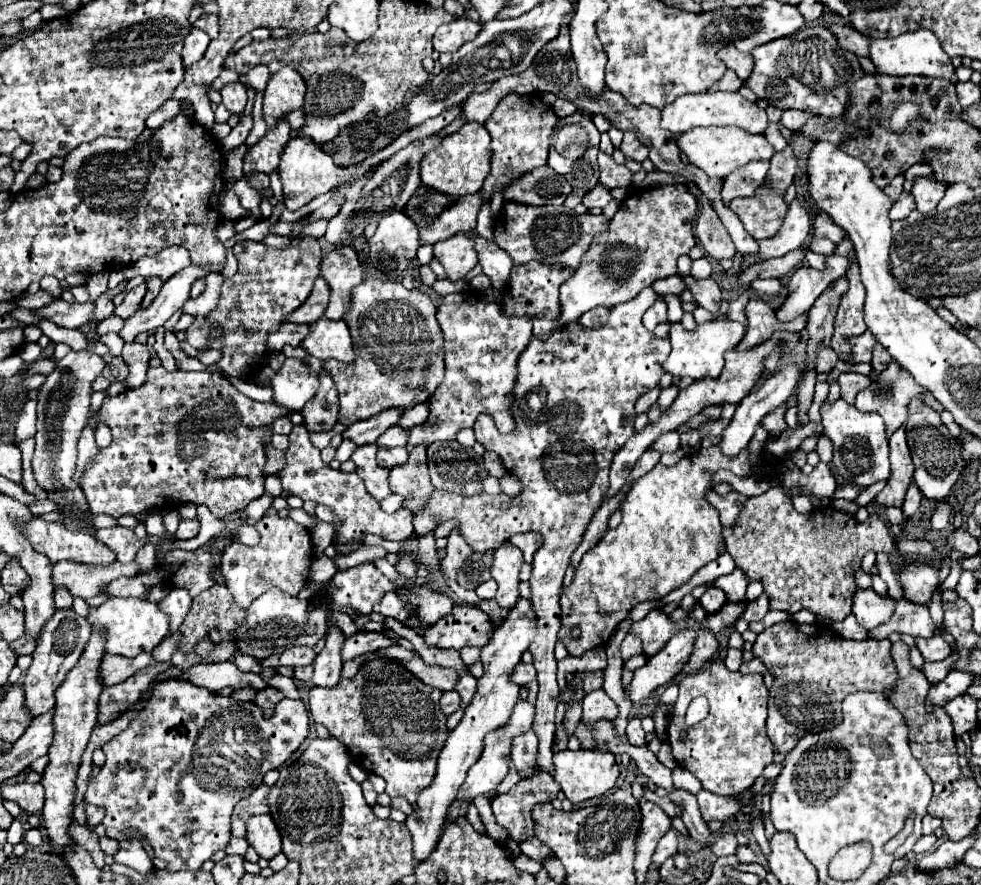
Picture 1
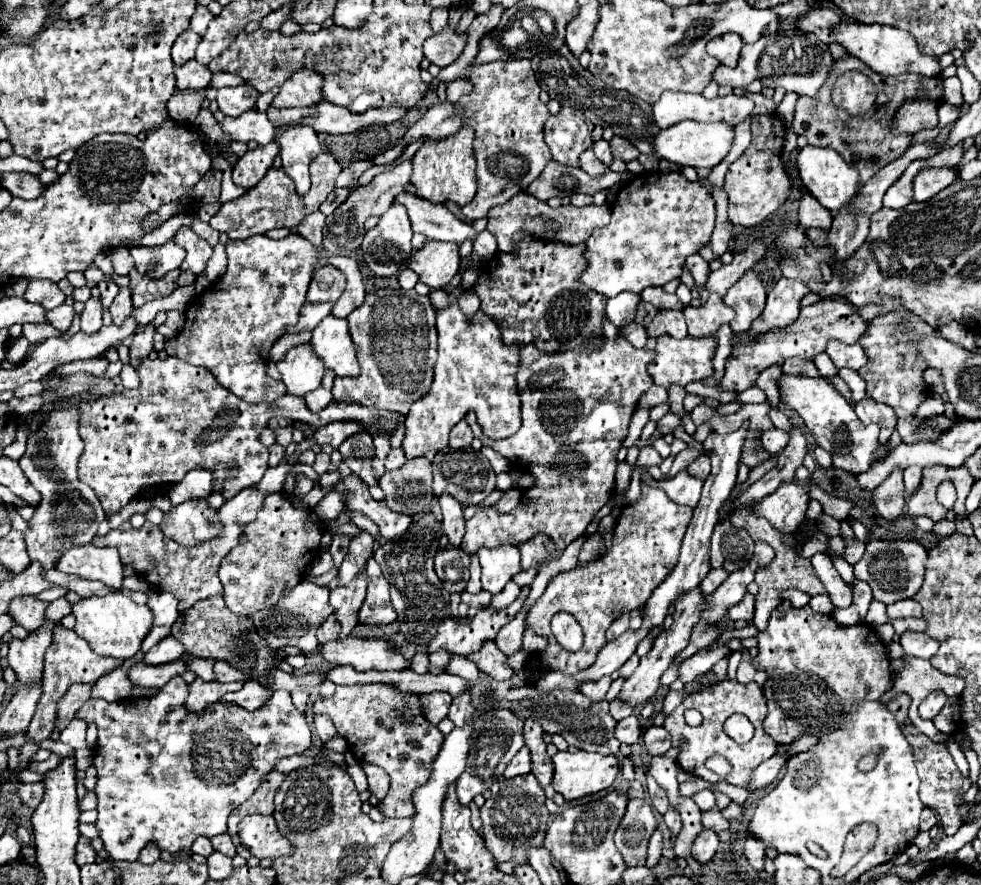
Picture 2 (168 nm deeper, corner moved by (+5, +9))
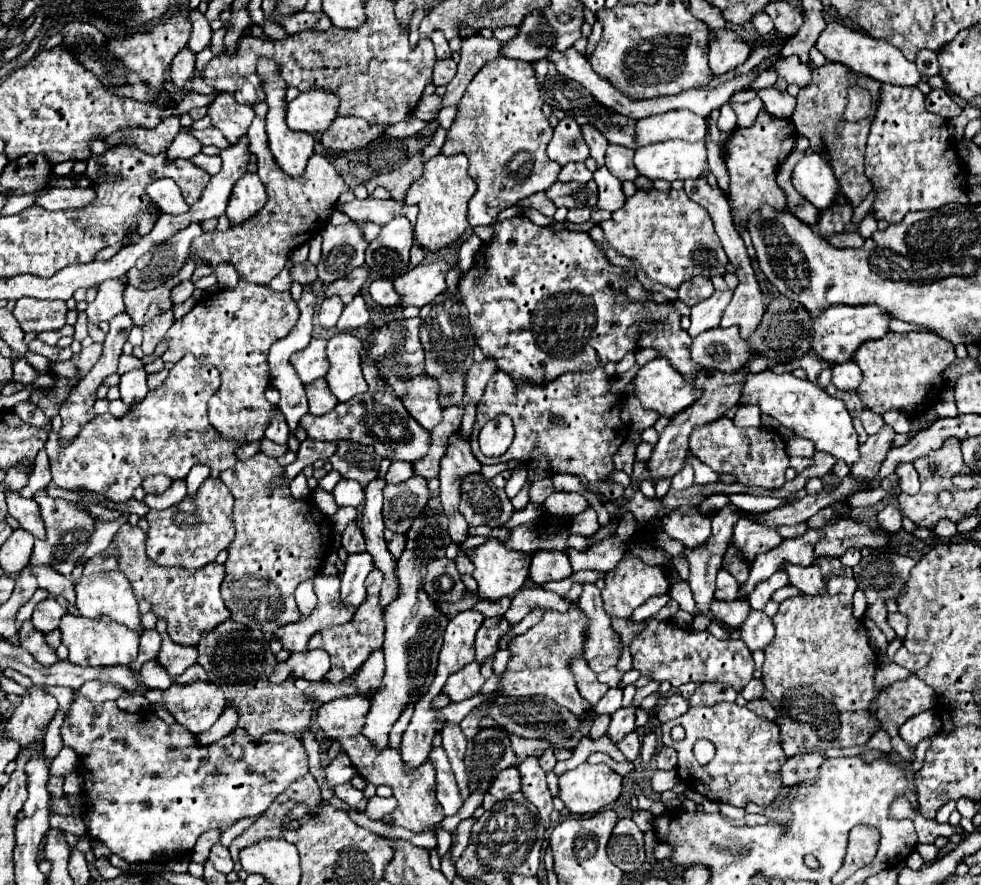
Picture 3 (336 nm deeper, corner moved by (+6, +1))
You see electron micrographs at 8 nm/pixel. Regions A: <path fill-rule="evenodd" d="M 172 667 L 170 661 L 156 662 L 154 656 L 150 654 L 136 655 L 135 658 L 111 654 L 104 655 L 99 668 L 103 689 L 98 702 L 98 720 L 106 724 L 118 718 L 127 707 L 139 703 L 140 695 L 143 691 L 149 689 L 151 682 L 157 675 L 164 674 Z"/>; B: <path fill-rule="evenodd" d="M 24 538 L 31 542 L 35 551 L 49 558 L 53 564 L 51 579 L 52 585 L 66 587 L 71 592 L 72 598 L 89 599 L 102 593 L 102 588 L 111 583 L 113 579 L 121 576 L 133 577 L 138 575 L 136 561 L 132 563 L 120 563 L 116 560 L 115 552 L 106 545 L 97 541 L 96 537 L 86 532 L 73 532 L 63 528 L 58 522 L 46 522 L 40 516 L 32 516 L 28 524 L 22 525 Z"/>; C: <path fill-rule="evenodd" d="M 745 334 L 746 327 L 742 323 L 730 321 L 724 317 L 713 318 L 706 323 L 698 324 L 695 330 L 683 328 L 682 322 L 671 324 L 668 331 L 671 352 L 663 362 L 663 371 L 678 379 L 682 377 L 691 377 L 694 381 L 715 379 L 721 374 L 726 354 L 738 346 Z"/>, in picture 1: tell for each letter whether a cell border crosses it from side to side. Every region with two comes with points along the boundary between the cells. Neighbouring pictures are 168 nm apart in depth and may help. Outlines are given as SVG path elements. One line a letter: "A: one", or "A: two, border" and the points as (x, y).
A: two, border (155, 661), (152, 665), (137, 670), (116, 684), (103, 686)
B: two, border (116, 561), (107, 565), (91, 565), (69, 560), (62, 560), (53, 564)
C: one

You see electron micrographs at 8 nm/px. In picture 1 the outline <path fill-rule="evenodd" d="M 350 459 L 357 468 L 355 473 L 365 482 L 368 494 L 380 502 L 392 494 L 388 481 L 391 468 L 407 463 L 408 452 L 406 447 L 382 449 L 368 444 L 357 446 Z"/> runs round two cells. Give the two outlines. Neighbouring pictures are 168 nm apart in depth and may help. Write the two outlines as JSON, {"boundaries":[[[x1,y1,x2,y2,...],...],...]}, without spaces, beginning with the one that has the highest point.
{"boundaries":[[[376,444,360,445,357,446,350,459,357,468,355,473,365,482,368,494,380,502,389,497,392,491,388,481,390,470,378,464,377,451,378,446]],[[394,447,392,449,378,448,376,460,381,467,391,470,407,463,408,452,406,447]]]}

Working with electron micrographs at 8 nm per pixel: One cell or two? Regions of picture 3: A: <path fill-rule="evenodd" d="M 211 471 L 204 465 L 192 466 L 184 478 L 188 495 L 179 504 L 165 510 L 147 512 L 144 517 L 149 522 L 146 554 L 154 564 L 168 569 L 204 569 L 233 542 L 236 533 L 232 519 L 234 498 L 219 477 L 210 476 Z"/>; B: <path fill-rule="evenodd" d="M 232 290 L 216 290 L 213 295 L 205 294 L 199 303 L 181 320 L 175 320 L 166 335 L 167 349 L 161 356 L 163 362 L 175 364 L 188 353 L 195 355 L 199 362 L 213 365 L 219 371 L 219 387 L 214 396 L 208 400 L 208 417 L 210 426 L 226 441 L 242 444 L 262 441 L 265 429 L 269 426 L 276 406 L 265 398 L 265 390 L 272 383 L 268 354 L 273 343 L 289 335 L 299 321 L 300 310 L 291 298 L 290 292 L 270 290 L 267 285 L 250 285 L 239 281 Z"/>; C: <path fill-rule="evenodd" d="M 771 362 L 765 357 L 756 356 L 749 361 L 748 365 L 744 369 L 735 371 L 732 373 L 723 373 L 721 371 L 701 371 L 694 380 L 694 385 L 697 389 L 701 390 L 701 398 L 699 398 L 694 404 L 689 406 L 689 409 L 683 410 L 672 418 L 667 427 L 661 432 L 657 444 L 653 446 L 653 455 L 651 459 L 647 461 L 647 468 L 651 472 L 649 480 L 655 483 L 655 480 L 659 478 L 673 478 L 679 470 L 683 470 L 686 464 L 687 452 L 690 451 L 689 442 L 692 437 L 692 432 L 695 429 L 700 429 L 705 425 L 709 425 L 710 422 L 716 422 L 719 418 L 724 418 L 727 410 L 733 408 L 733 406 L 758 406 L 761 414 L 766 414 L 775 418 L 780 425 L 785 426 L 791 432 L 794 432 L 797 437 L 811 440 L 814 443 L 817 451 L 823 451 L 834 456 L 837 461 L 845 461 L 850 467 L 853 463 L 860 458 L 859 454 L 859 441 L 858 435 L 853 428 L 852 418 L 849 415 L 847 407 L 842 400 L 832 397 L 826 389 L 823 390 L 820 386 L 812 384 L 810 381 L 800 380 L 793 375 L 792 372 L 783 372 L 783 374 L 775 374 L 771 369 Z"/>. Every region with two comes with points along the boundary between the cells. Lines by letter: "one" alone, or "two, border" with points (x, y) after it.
A: two, border (211, 476), (207, 477), (198, 486), (192, 496), (187, 495)
B: one
C: two, border (769, 369), (748, 372), (743, 377), (740, 396), (737, 399), (738, 404)

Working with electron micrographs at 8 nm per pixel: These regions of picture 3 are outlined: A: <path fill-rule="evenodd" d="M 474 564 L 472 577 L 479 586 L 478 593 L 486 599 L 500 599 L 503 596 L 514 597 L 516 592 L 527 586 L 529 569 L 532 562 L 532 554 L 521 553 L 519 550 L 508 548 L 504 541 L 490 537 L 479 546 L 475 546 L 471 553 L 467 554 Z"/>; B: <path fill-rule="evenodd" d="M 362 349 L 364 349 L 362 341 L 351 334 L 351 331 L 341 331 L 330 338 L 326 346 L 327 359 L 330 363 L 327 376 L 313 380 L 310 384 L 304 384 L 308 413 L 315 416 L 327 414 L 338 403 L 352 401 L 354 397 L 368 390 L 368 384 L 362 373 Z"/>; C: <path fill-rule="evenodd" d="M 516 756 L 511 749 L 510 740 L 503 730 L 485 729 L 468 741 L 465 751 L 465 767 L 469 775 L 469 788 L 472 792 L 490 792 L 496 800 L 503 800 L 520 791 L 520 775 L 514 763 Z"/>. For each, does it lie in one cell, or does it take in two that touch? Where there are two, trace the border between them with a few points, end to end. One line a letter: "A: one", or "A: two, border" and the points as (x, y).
A: one
B: two, border (325, 377), (324, 380), (328, 389), (338, 402)
C: two, border (514, 765), (505, 767), (488, 785), (488, 791)

